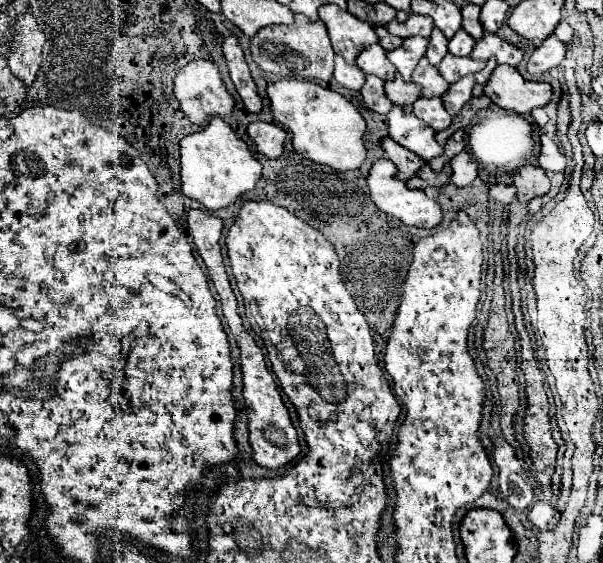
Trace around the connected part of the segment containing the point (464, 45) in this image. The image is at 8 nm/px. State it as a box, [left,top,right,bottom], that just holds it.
[448,30,476,56]

